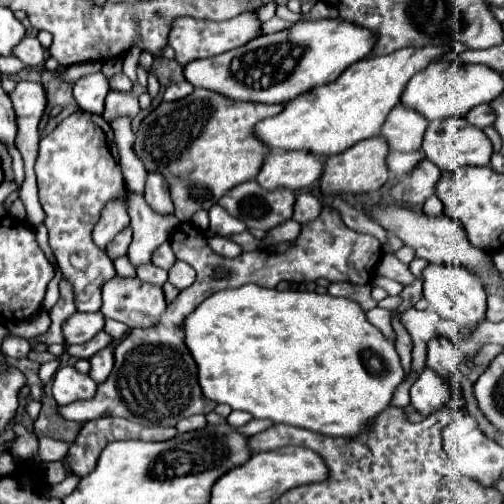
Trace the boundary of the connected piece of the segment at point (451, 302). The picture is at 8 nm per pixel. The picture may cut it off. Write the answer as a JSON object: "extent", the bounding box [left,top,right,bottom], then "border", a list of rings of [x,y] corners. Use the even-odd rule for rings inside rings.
{"extent":[423,264,487,328],"border":[[[427,264],[423,270],[423,296],[433,312],[457,322],[461,328],[469,328],[471,324],[485,320],[487,294],[483,290],[481,278],[461,264]]]}

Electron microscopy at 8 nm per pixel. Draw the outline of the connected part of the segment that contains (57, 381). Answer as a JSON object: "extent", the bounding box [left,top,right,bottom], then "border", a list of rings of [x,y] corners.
{"extent":[53,366,95,406],"border":[[[73,366],[59,368],[53,378],[53,398],[61,406],[71,404],[75,400],[87,400],[95,396],[95,390],[95,382],[87,374],[77,372]]]}

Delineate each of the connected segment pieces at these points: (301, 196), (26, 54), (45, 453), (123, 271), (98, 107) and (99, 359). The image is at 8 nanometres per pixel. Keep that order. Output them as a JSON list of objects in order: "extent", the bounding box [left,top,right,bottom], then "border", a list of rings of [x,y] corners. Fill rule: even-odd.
[{"extent":[293,192,321,224],"border":[[[297,192],[295,204],[293,204],[293,220],[297,220],[299,224],[305,224],[315,216],[319,216],[319,212],[321,212],[321,202],[313,194]]]},{"extent":[13,36,45,66],"border":[[[25,36],[25,38],[13,48],[13,56],[17,56],[23,64],[29,64],[29,66],[41,64],[43,58],[45,58],[39,40],[37,40],[37,38],[31,38],[31,36]]]},{"extent":[39,436,69,462],"border":[[[49,436],[39,438],[39,456],[42,462],[55,462],[55,460],[63,460],[67,456],[67,448],[69,444],[65,442],[57,442],[51,440]]]},{"extent":[114,255,136,277],"border":[[[125,255],[114,261],[115,270],[118,276],[135,277],[136,269],[131,265],[128,257]]]},{"extent":[73,72,109,114],"border":[[[103,72],[87,74],[73,84],[73,98],[75,102],[91,114],[103,114],[103,100],[109,92],[109,80]]]},{"extent":[89,346,113,384],"border":[[[109,346],[109,348],[103,350],[103,352],[97,352],[89,362],[91,362],[89,376],[91,376],[97,384],[105,382],[107,376],[109,376],[109,372],[111,372],[111,368],[113,368],[113,346]]]}]

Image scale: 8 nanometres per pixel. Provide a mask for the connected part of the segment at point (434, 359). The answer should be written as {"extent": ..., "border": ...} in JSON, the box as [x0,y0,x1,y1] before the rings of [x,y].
{"extent":[427,338,461,380],"border":[[[435,338],[427,346],[427,368],[445,380],[455,380],[459,376],[461,356],[459,350],[445,338]]]}

